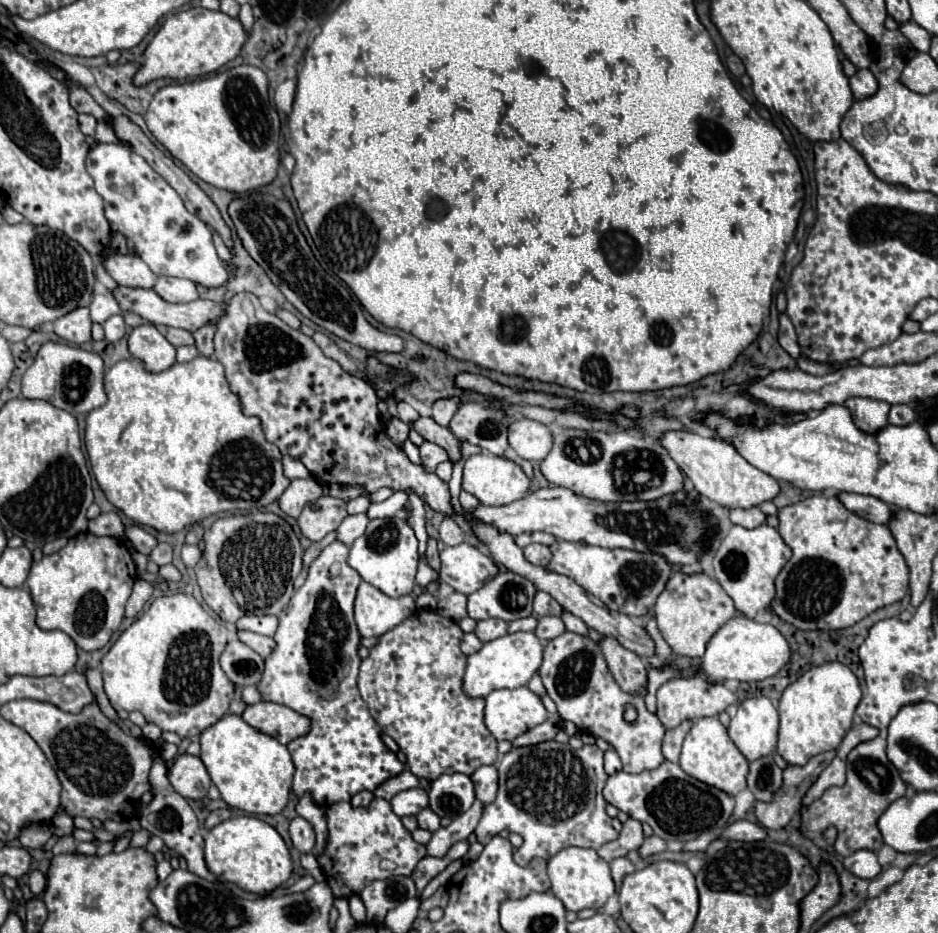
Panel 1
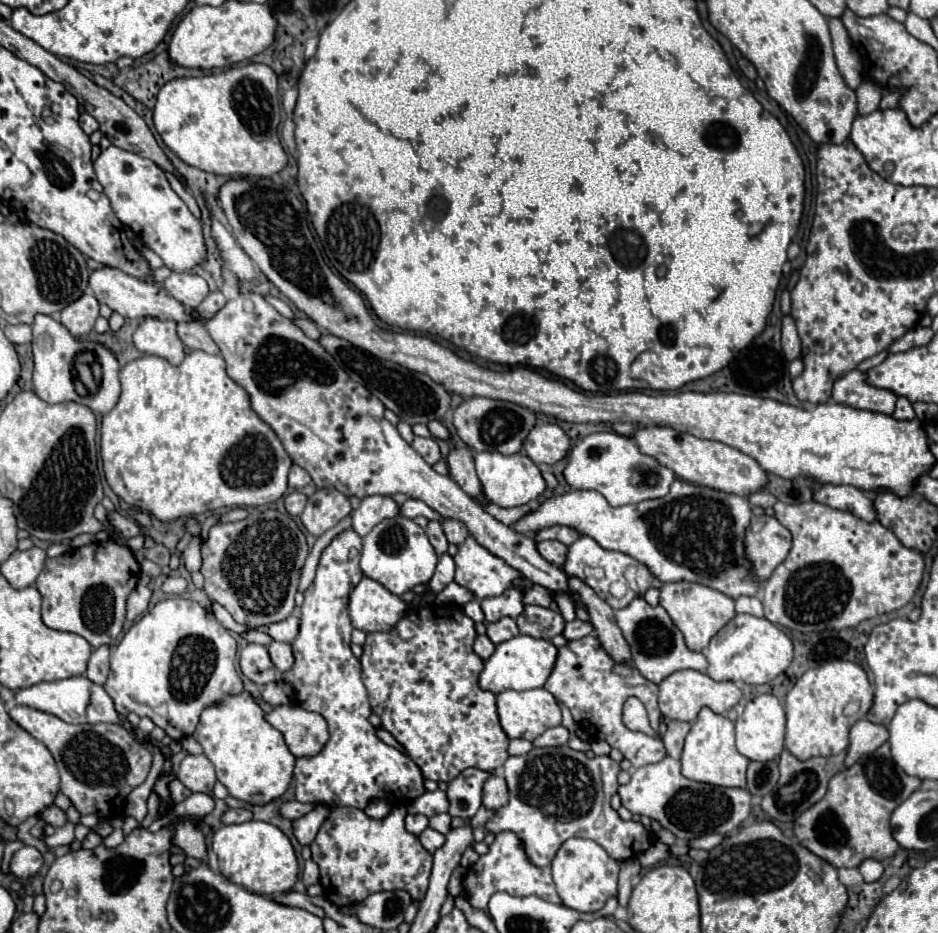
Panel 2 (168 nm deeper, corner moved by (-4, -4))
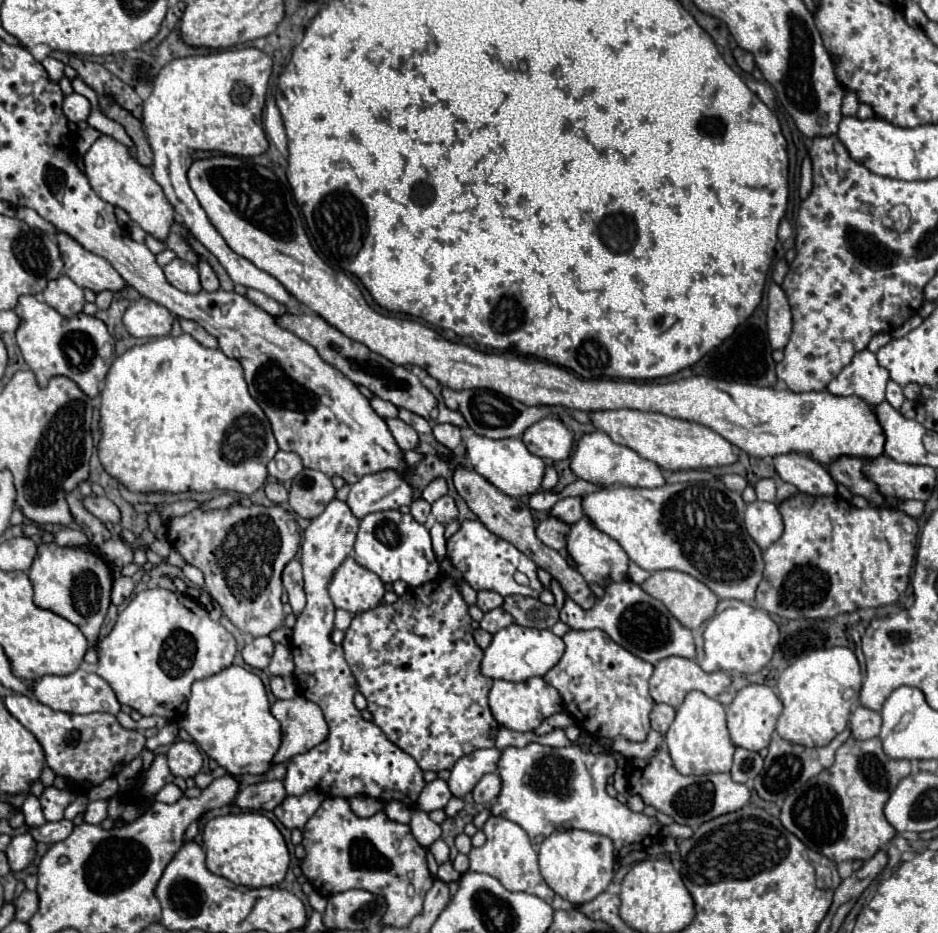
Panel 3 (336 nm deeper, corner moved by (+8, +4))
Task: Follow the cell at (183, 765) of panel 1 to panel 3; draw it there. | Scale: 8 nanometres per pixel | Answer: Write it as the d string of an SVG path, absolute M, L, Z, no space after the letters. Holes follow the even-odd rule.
M176 740L168 748L166 756L168 756L168 768L176 776L190 778L190 776L196 776L202 768L202 754L194 742Z

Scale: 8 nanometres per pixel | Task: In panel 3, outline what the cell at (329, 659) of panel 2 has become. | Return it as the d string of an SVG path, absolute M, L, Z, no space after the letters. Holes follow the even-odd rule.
M332 500L322 514L312 518L310 526L304 532L302 568L308 604L292 628L290 646L296 664L294 676L298 680L300 692L304 698L322 708L330 734L326 742L314 746L306 754L294 756L288 762L284 788L292 796L300 796L308 790L318 790L326 796L340 796L346 800L358 794L366 794L382 802L398 800L408 808L416 808L416 800L426 786L418 762L414 762L410 754L394 746L374 722L362 718L352 700L358 686L344 660L344 650L330 640L336 608L328 594L328 582L336 568L344 562L344 558L350 556L358 524L360 520L354 518L346 502Z

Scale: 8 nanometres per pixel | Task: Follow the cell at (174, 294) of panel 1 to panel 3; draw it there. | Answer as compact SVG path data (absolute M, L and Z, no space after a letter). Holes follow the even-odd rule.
M174 258L168 266L164 266L164 274L166 274L168 282L172 286L176 286L178 290L182 290L182 292L196 294L196 292L202 290L200 278L198 278L198 270L186 260Z

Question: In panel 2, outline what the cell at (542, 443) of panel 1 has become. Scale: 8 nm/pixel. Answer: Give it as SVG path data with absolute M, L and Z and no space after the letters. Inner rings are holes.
M536 424L524 442L524 452L534 464L556 464L568 448L570 438L558 424Z

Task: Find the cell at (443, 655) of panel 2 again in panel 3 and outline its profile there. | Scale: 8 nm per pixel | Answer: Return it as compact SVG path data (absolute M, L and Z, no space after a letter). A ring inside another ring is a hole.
M440 574L438 578L418 586L418 588L408 588L404 596L398 596L398 600L394 604L382 604L376 606L372 610L366 610L362 614L356 614L350 628L346 630L346 638L342 642L344 654L346 654L346 662L358 682L358 690L366 696L368 700L368 712L372 714L372 722L388 736L390 742L394 742L398 748L402 748L406 754L410 754L418 766L422 770L432 770L432 772L442 772L442 770L452 770L452 766L456 764L458 758L472 754L474 750L480 748L494 748L494 740L498 734L498 722L494 720L490 708L488 708L488 692L492 686L492 680L486 678L480 672L480 662L482 662L482 650L480 646L474 642L474 630L472 630L472 618L468 614L468 604L464 602L460 588L458 588L458 578L448 576L448 574Z

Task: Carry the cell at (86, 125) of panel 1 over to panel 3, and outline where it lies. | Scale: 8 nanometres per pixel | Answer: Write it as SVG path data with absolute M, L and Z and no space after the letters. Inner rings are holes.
M72 92L70 96L64 98L62 110L64 110L64 114L66 114L66 118L70 122L80 122L80 120L88 118L88 114L90 114L90 102L82 94Z

